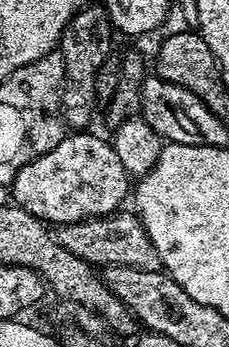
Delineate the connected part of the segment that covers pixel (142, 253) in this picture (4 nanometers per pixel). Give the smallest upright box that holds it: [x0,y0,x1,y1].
[54,209,159,271]

